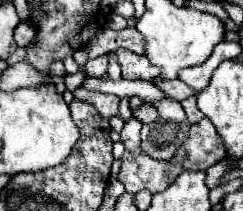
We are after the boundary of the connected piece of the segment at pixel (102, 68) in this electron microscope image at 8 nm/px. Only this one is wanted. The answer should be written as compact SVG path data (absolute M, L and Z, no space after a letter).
M107 56L87 60L85 70L87 70L87 76L97 76L97 78L105 76L105 72L107 72Z

